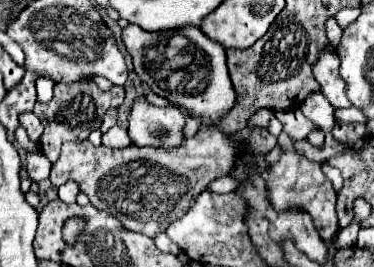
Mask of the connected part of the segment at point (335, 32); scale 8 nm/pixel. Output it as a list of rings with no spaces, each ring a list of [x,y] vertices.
[[[329,18],[329,22],[327,22],[327,38],[331,40],[331,46],[333,46],[333,48],[339,44],[341,34],[343,34],[343,30],[341,30],[339,24],[335,22],[335,18]]]

